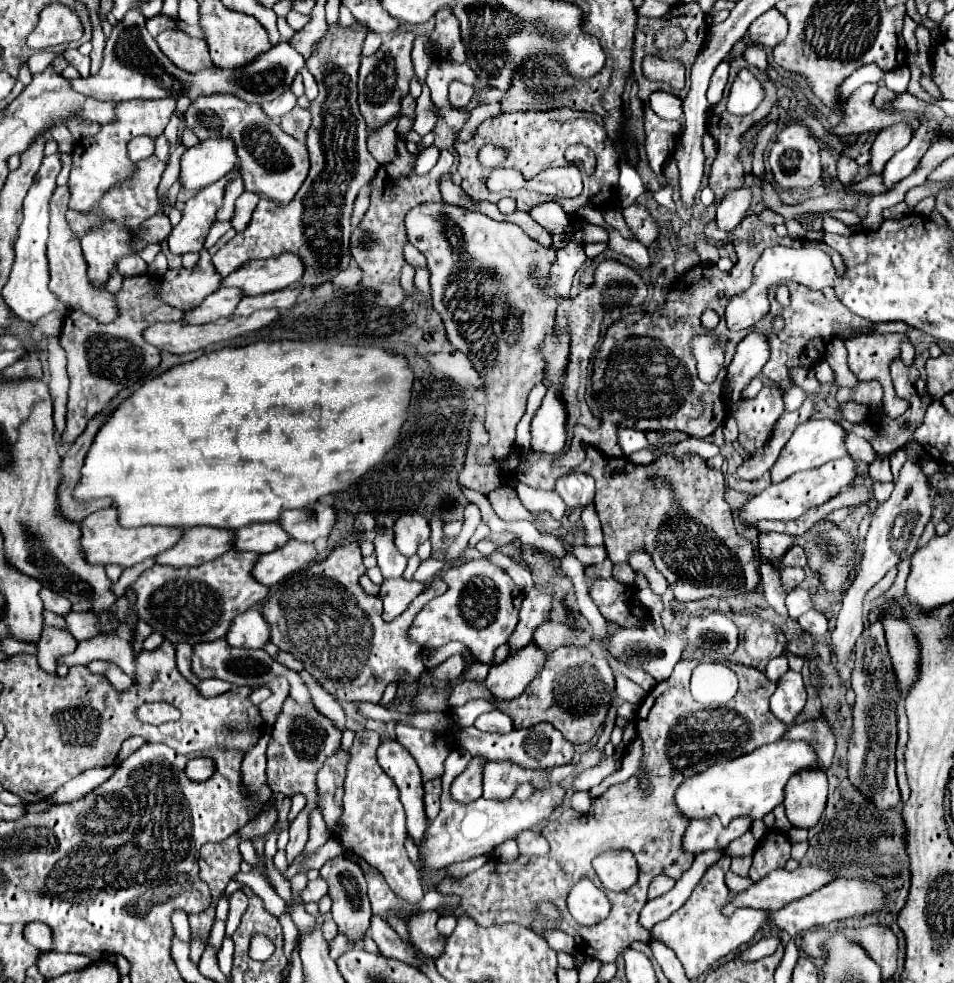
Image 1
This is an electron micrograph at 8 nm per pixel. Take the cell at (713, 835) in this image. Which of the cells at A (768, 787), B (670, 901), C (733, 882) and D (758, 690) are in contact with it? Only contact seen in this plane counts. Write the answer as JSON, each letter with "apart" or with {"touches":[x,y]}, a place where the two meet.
{"A":{"touches":[720,819]},"B":{"touches":[709,850]},"C":"apart","D":{"touches":[681,841]}}

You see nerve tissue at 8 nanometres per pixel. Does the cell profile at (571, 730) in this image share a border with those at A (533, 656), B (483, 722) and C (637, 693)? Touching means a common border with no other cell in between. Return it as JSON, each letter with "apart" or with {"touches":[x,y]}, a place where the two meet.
{"A":{"touches":[523,689]},"B":{"touches":[506,714]},"C":{"touches":[614,686]}}

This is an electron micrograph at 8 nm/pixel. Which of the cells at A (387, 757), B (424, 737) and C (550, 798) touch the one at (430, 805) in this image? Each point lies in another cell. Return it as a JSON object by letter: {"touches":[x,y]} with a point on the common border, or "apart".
{"A":{"touches":[423,803]},"B":{"touches":[431,779]},"C":{"touches":[440,800]}}

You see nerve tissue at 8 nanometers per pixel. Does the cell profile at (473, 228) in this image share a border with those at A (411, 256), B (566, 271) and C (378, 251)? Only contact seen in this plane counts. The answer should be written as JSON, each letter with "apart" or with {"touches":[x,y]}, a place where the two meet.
{"A":{"touches":[419,252]},"B":{"touches":[550,277]},"C":{"touches":[412,208]}}

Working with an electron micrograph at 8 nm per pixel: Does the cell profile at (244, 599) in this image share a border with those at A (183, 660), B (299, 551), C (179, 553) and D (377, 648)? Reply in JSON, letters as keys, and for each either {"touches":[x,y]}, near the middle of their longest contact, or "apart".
{"A":{"touches":[184,642]},"B":{"touches":[253,575]},"C":{"touches":[195,565]},"D":{"touches":[264,600]}}

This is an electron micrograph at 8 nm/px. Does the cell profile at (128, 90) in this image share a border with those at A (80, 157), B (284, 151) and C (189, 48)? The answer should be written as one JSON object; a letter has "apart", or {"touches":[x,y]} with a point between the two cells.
{"A":{"touches":[147,99]},"B":{"touches":[229,94]},"C":{"touches":[175,64]}}

